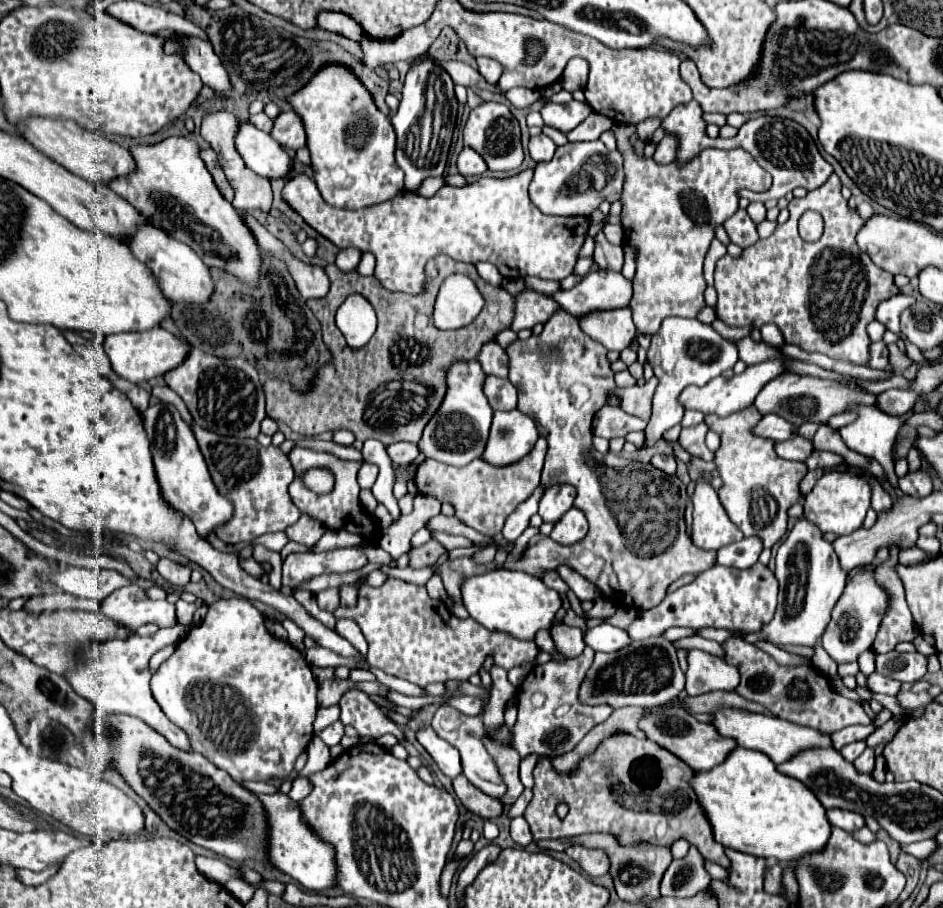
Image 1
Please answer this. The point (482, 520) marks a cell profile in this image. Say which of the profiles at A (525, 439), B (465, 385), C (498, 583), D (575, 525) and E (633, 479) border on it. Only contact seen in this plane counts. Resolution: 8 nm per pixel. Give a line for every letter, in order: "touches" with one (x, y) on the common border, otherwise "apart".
A: touches (512, 464)
B: touches (452, 465)
C: apart
D: apart
E: touches (544, 457)

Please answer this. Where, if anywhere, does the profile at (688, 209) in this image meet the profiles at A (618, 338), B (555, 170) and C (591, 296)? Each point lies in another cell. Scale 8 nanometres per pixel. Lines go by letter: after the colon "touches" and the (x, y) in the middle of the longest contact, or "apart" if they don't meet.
A: touches (632, 318)
B: touches (623, 172)
C: touches (632, 292)

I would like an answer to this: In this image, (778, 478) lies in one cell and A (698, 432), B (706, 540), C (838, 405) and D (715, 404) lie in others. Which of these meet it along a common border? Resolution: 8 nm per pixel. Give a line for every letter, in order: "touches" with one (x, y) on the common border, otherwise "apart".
A: touches (707, 425)
B: touches (728, 516)
C: touches (757, 409)
D: touches (728, 415)

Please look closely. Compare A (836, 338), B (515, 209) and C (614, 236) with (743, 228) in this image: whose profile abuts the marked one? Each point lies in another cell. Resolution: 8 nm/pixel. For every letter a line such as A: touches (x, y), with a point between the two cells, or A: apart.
A: touches (752, 244)
B: apart
C: apart

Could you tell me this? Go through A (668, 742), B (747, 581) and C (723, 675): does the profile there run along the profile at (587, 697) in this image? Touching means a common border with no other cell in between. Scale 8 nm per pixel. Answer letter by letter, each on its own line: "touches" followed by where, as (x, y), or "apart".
A: touches (657, 705)
B: touches (645, 639)
C: touches (685, 680)

